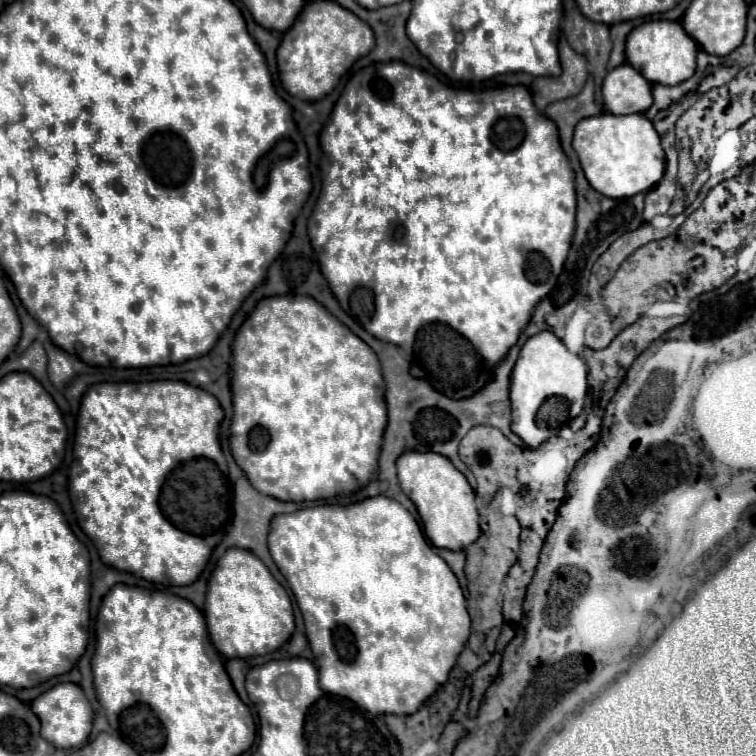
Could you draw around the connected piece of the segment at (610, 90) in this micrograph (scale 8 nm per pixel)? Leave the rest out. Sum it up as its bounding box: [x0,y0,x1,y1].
[602,62,652,114]

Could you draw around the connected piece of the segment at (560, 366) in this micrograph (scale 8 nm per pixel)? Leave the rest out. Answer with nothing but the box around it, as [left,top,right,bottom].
[510,330,588,448]

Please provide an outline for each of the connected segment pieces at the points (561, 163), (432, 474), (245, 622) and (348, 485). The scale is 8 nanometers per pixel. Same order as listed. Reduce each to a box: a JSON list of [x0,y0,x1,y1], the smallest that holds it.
[[308,62,576,400],[396,450,480,550],[204,548,294,658],[232,296,386,502]]

